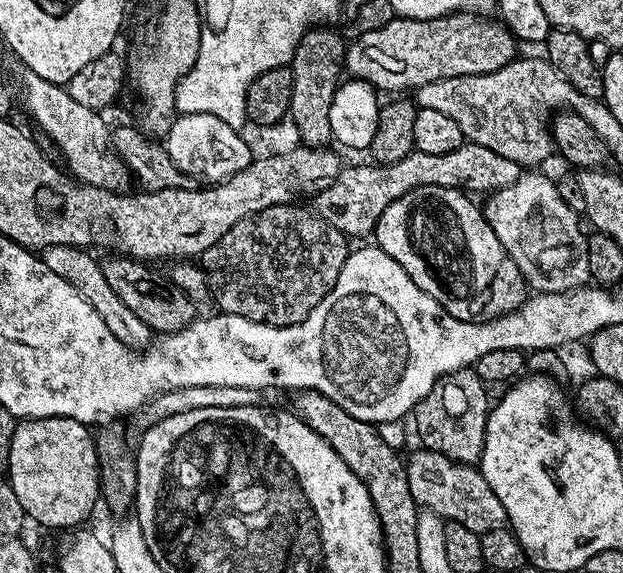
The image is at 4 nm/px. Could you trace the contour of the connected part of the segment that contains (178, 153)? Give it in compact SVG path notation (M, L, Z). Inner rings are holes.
M210 113L177 114L166 136L170 161L174 161L176 168L186 177L192 178L193 175L196 179L204 179L196 181L219 183L246 169L246 165L254 158L254 152L248 148L247 141L240 134L237 128L226 125L226 121Z

